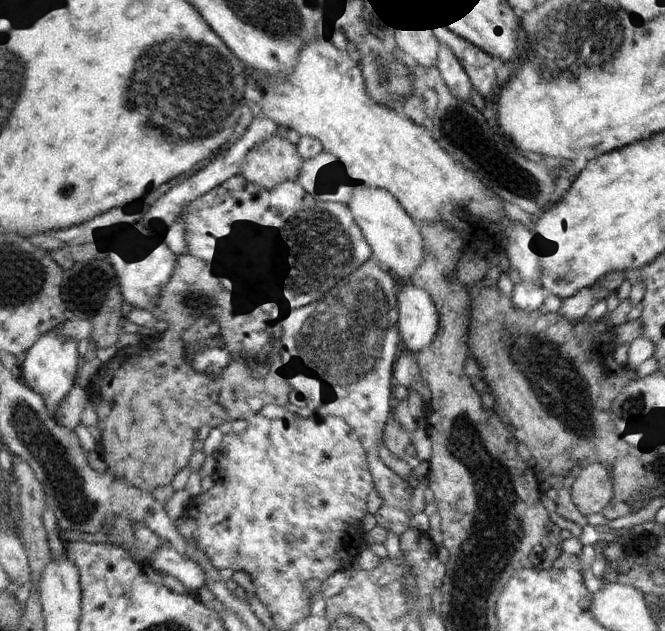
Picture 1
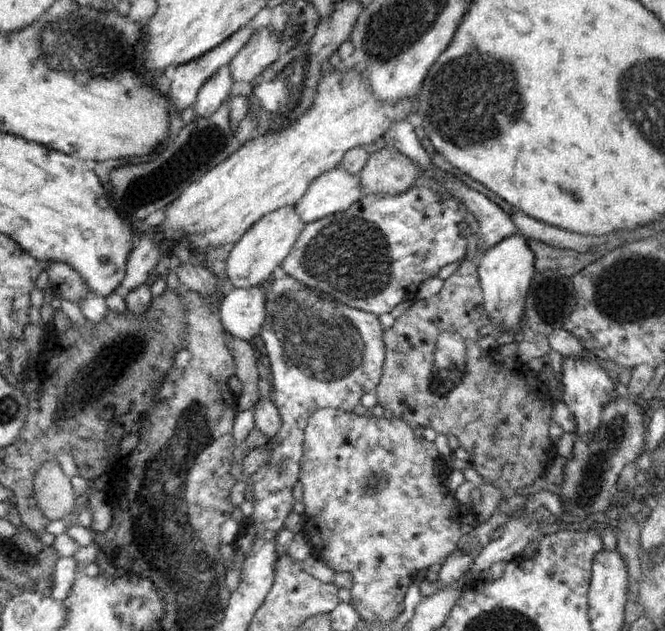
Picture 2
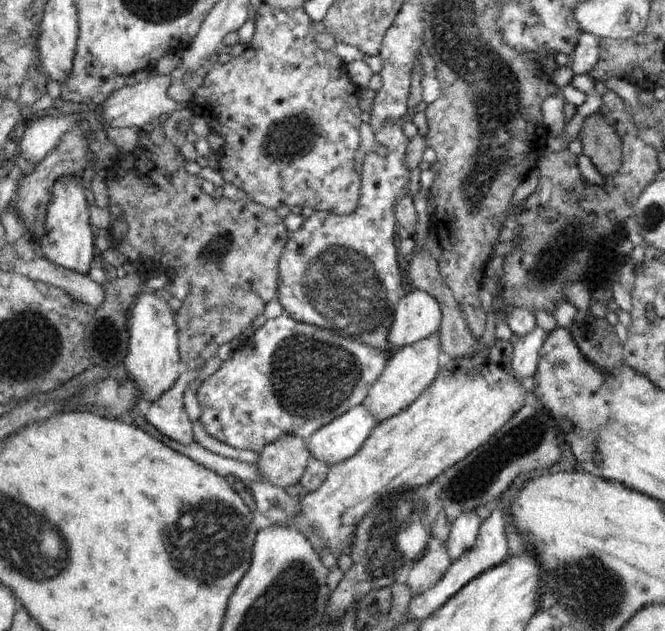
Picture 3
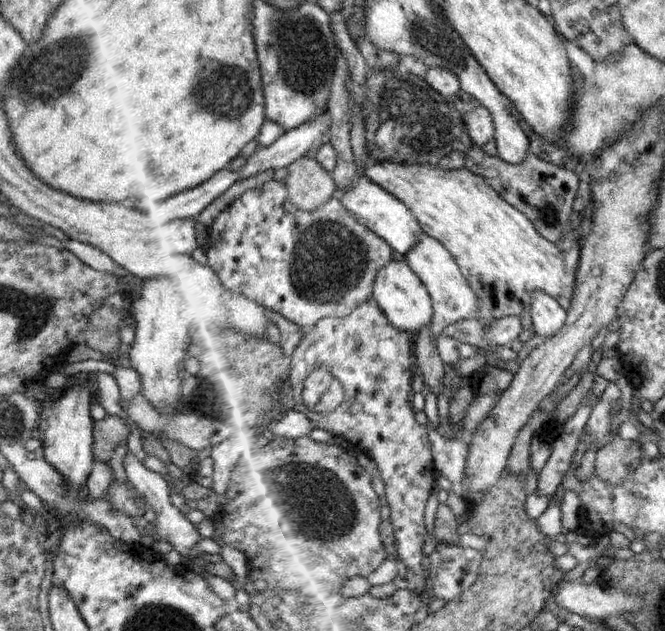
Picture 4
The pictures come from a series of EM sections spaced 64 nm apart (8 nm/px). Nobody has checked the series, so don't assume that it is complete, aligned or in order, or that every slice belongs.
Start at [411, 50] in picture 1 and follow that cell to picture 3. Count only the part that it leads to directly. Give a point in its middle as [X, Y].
[424, 572]

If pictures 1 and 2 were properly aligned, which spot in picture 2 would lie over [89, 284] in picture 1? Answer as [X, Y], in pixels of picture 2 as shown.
[552, 291]

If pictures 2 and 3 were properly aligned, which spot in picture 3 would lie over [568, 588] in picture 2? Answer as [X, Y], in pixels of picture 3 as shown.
[95, 47]

